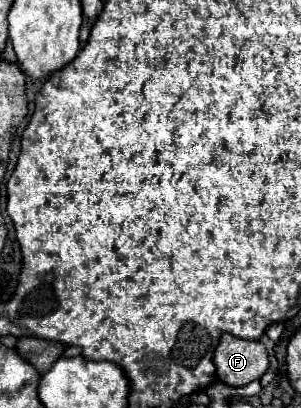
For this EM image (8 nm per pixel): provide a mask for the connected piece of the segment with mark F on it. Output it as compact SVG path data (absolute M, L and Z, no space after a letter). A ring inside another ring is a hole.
M223 333L213 355L213 363L221 383L241 387L259 379L269 369L269 355L259 341L237 339L231 333Z

